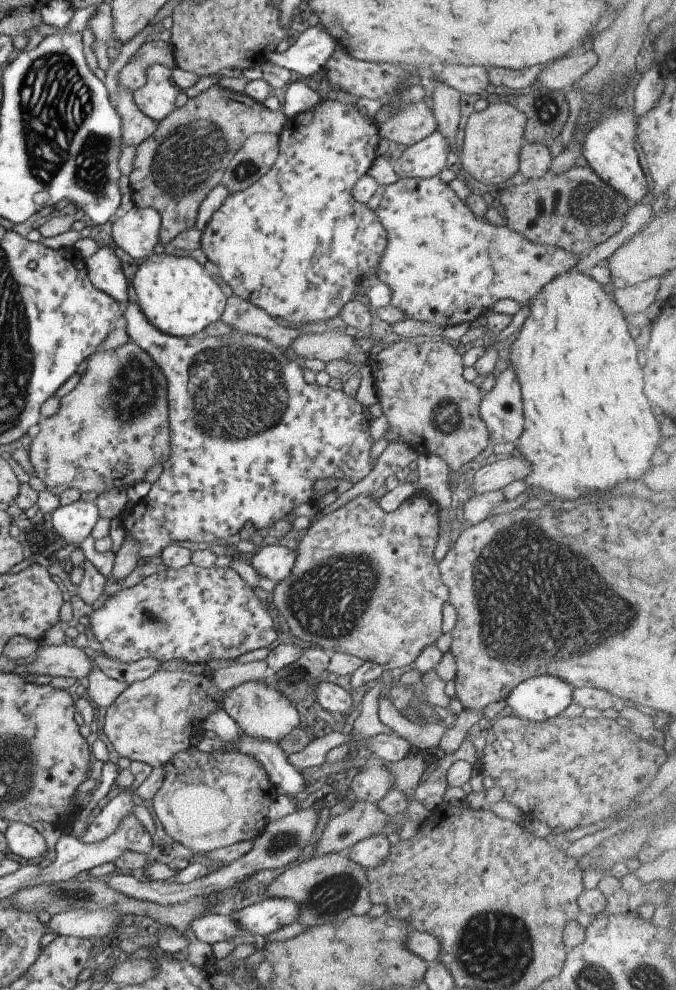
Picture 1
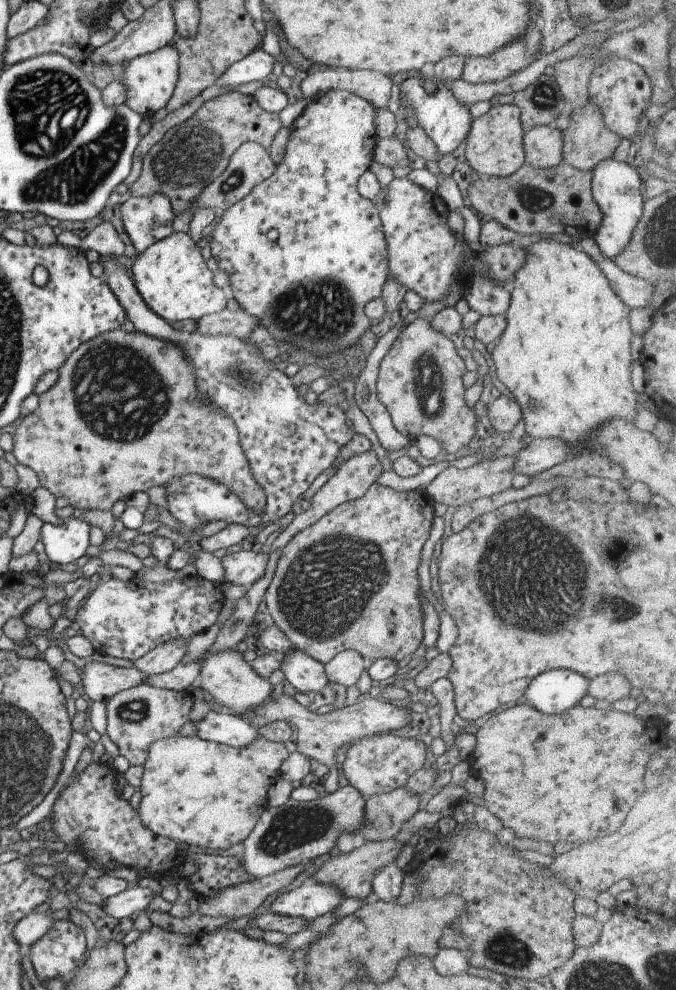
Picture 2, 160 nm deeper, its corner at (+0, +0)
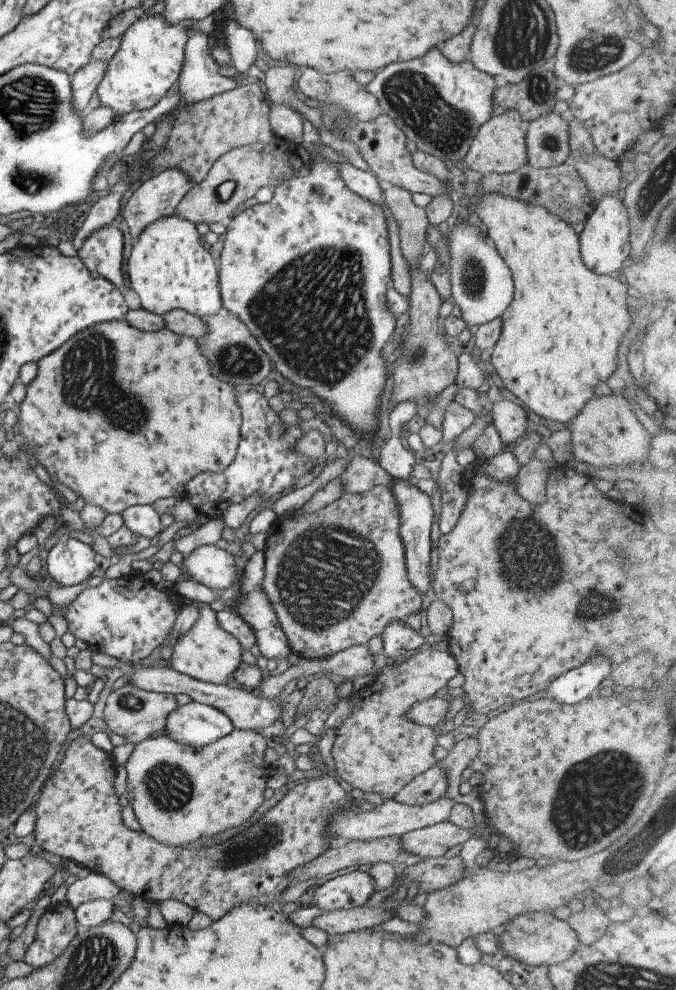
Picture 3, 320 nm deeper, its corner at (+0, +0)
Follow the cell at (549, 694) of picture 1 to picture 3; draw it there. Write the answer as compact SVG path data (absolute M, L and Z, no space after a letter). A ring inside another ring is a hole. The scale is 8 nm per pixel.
M599 653L585 657L583 662L549 683L546 688L549 692L548 698L563 705L587 699L597 690L601 680L612 671L610 658Z

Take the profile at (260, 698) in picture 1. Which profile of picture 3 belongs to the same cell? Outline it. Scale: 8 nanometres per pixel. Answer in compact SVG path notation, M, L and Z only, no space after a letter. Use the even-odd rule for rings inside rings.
M202 603L198 612L198 618L183 634L176 638L172 644L170 657L168 658L171 668L177 672L186 674L198 681L223 684L227 680L232 681L233 671L241 661L240 644L218 626L214 617L215 612L209 609L207 603Z

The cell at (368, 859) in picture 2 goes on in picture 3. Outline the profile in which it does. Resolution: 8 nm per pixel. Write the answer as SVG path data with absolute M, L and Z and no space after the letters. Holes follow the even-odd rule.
M443 821L406 832L400 839L404 851L426 859L441 857L449 848L463 844L469 837L469 830L453 825L449 821Z

